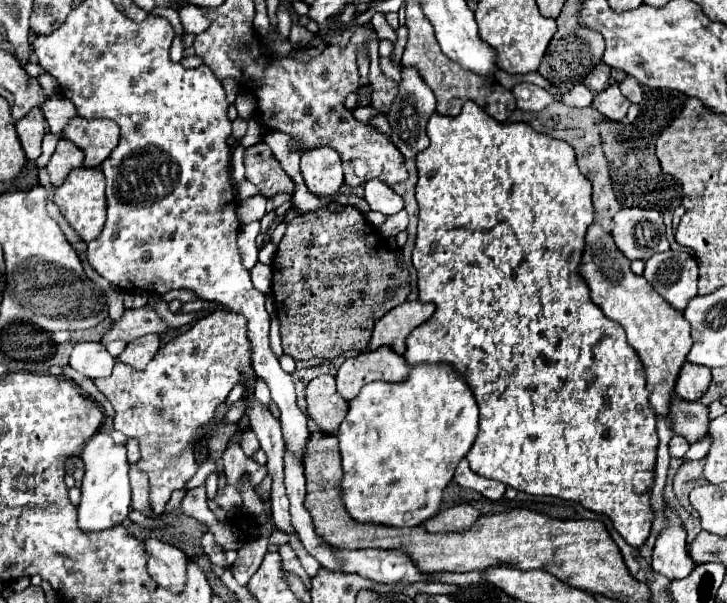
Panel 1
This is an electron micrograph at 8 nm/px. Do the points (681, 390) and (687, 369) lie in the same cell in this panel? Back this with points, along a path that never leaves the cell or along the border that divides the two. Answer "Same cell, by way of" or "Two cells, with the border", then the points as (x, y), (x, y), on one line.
Same cell, by way of (688, 379)

